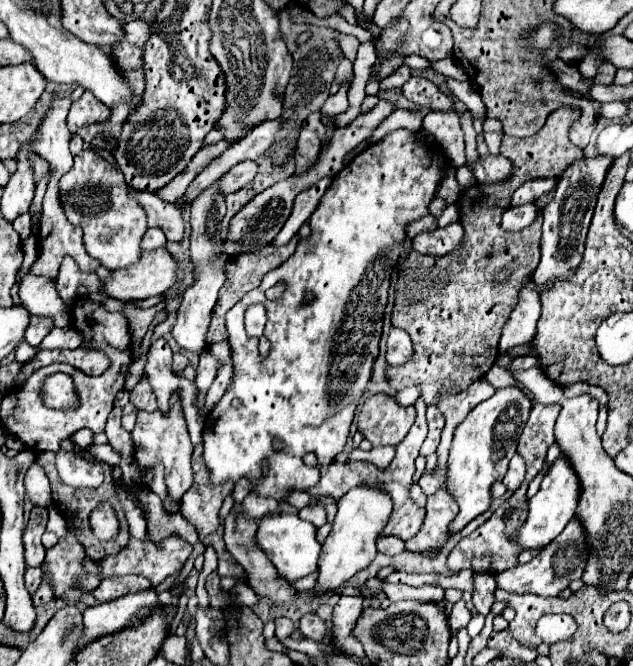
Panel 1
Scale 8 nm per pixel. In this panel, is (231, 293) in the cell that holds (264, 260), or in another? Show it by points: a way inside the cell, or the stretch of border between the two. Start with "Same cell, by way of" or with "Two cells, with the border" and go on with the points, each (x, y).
Same cell, by way of (243, 271)

